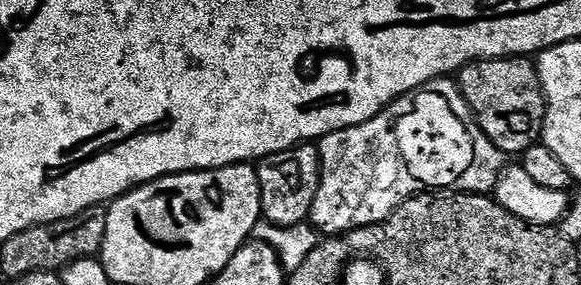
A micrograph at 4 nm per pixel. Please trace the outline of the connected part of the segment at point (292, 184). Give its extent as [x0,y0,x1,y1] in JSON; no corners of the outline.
[255,144,320,228]

